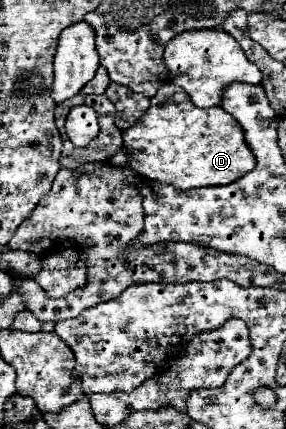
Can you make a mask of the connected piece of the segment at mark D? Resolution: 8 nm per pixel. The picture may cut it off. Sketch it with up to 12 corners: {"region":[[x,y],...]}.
{"region":[[172,82],[122,134],[138,174],[178,190],[256,168],[222,106]]}

